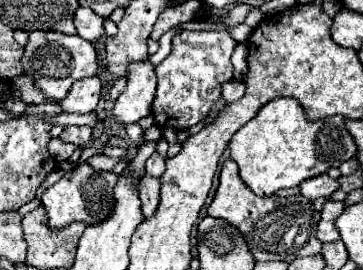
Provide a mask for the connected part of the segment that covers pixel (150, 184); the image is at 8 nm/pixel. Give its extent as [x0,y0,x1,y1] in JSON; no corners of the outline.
[140,173,160,217]

